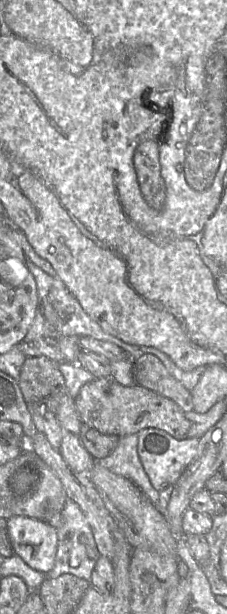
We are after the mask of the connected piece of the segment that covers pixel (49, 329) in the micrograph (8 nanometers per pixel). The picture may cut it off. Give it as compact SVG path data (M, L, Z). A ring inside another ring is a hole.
M28 261L28 266L30 271L33 273L36 282L38 303L35 318L23 339L24 342L32 341L38 338L58 339L62 336L90 336L116 344L121 347L134 361L144 354L155 355L164 364L169 373L189 391L191 391L199 382L206 366L199 366L191 371L183 371L170 359L167 354L157 348L129 344L105 332L101 326L85 312L78 300L68 290L58 276L51 276L47 274L31 261Z

